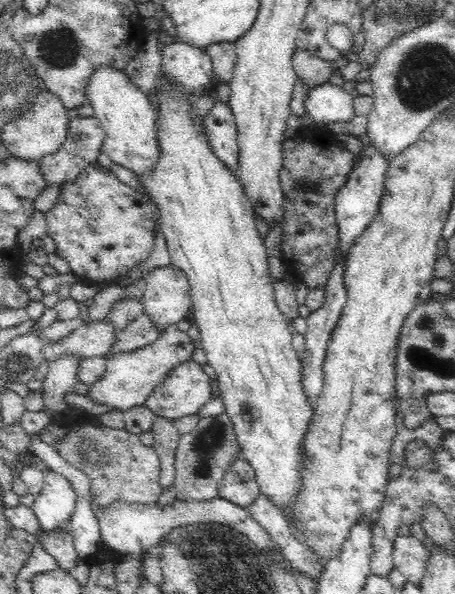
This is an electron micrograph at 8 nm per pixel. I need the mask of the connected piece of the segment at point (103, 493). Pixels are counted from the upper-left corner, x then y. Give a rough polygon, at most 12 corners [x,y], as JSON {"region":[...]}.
{"region":[[84,427],[108,452],[89,467],[73,455],[75,437],[58,452],[90,480],[100,509],[157,503],[161,463],[140,436]]}

